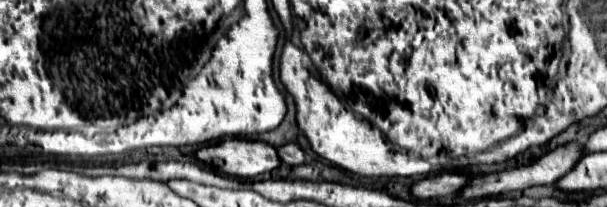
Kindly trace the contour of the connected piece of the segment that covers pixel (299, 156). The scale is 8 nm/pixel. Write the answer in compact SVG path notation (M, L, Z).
M294 142L280 146L276 152L278 152L278 156L280 156L280 162L282 162L282 164L298 166L298 164L302 164L302 162L304 162L304 152L302 152L302 150L300 150L300 146L298 146L298 144L294 144Z

